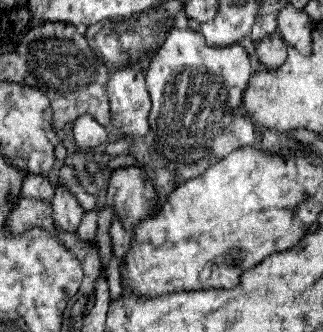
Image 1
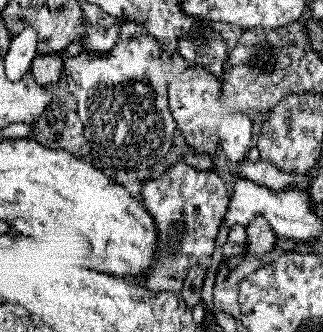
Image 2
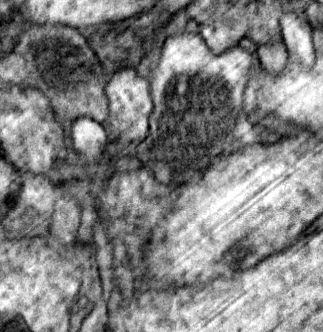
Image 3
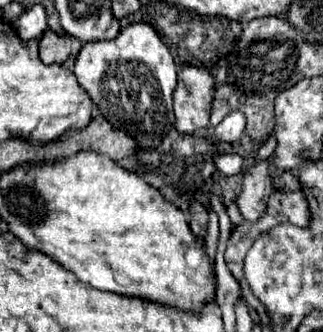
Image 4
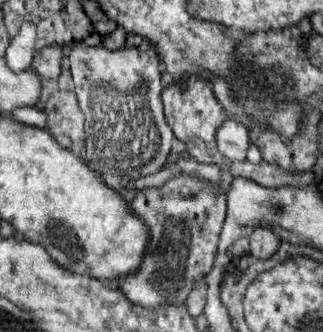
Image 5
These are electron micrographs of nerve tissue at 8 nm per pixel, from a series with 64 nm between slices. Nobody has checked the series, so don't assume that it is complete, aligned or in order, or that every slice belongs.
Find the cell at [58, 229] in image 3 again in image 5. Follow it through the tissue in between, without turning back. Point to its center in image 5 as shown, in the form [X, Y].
[264, 243]

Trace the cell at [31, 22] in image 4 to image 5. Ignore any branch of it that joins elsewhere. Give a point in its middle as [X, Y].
[20, 52]

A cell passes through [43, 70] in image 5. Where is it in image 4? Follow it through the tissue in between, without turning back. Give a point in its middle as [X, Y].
[53, 50]

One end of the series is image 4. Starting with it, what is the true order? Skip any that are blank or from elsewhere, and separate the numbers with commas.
4, 1, 3, 2, 5

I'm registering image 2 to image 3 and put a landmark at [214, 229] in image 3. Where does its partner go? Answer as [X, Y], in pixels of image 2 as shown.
[105, 225]

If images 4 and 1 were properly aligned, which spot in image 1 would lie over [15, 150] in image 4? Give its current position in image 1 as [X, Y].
[308, 151]

